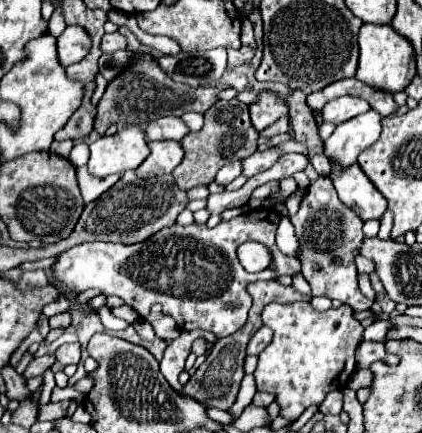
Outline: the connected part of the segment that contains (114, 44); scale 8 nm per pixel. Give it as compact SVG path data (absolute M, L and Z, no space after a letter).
M120 32L104 34L100 48L102 48L102 52L116 52L116 50L124 50L124 48L126 48L126 38L124 38Z

